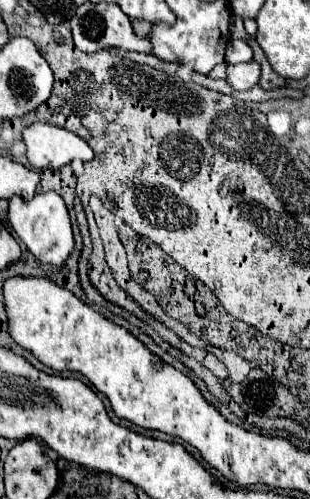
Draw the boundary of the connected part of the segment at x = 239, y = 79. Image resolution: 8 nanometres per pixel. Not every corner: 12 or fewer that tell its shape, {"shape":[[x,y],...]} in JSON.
{"shape":[[259,62],[231,64],[227,78],[233,88],[249,90],[259,82]]}

